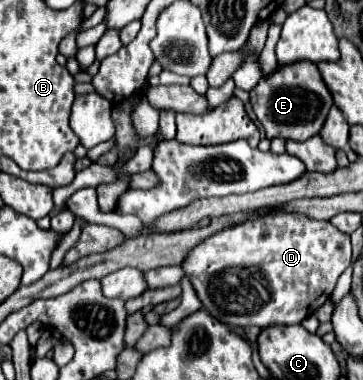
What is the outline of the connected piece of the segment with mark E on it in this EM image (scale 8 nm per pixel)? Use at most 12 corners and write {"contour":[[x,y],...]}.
{"contour":[[311,61],[265,75],[251,107],[265,137],[305,141],[333,105]]}

